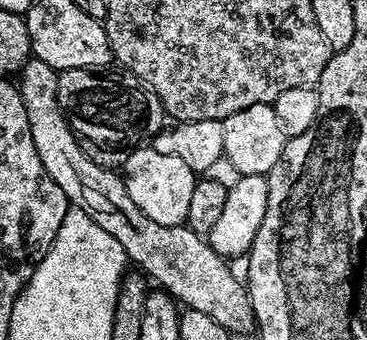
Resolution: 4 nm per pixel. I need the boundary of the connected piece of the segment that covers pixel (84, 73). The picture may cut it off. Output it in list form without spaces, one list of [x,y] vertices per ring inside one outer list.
[[[91,69],[59,70],[58,103],[62,107],[64,117],[74,132],[82,151],[90,155],[90,159],[99,165],[109,167],[123,166],[128,154],[137,146],[151,142],[152,138],[165,128],[166,114],[162,103],[152,90],[141,85],[137,77],[127,71],[108,73],[112,71],[93,71]]]

